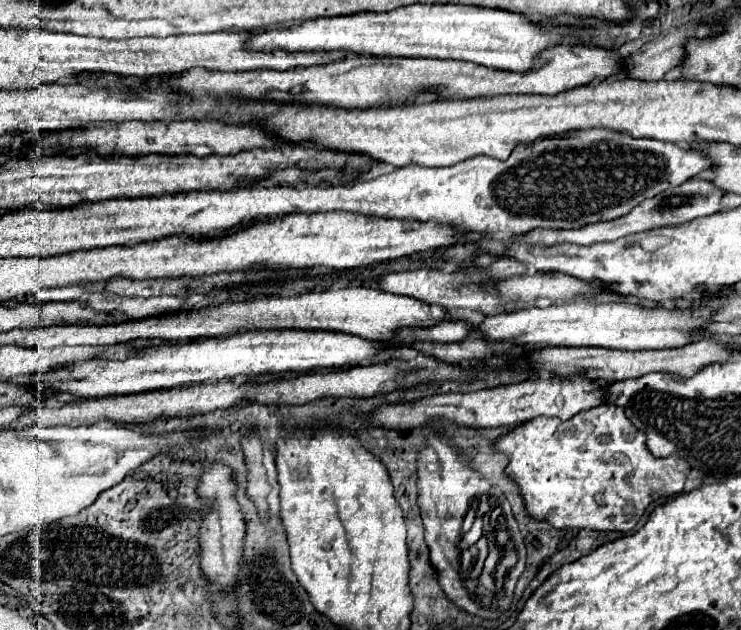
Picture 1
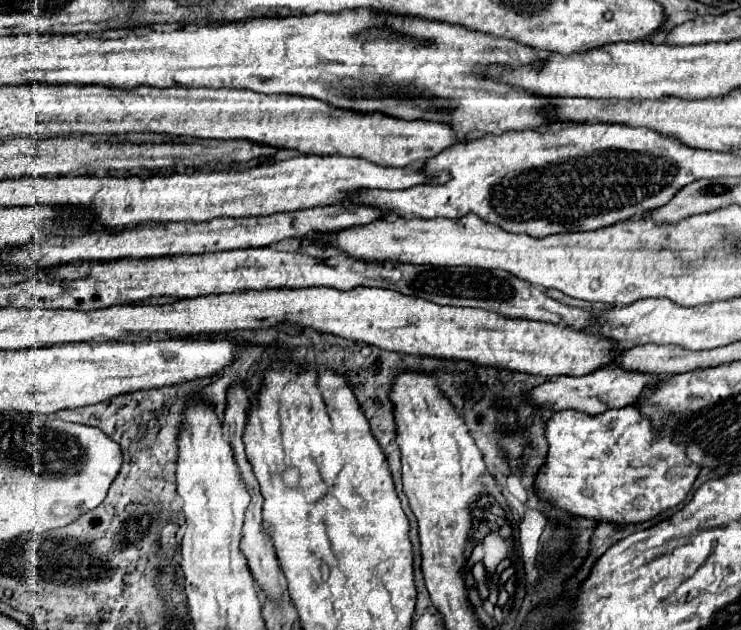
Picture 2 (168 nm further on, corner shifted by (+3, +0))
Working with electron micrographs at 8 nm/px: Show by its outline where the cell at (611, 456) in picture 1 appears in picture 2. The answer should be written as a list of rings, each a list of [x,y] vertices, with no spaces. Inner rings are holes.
[[[633,406],[607,410],[599,416],[587,416],[575,410],[555,412],[545,426],[545,440],[549,450],[545,464],[535,476],[537,496],[571,516],[591,518],[595,522],[625,526],[653,520],[661,512],[683,502],[699,474],[699,466],[687,460],[685,448],[665,438],[655,440],[649,420],[645,420]]]

